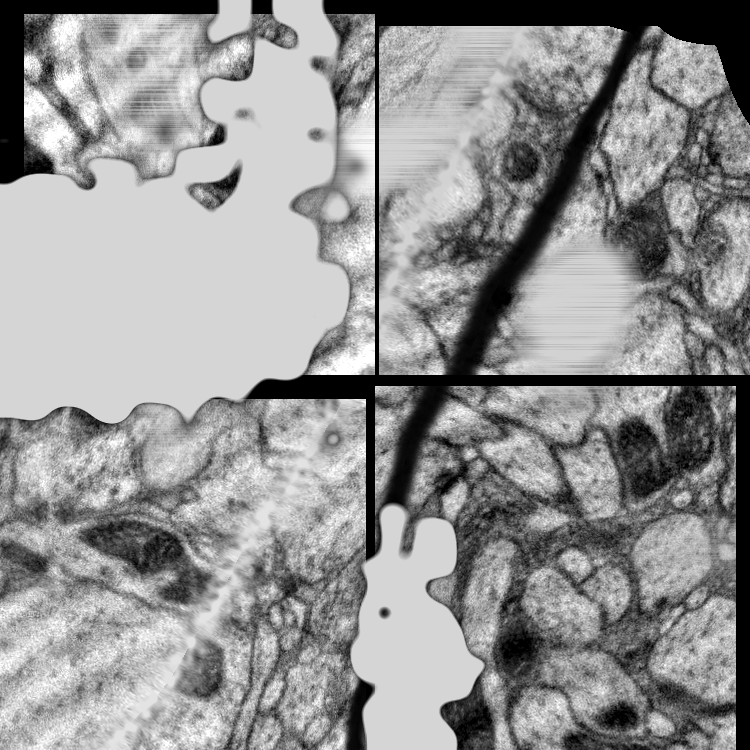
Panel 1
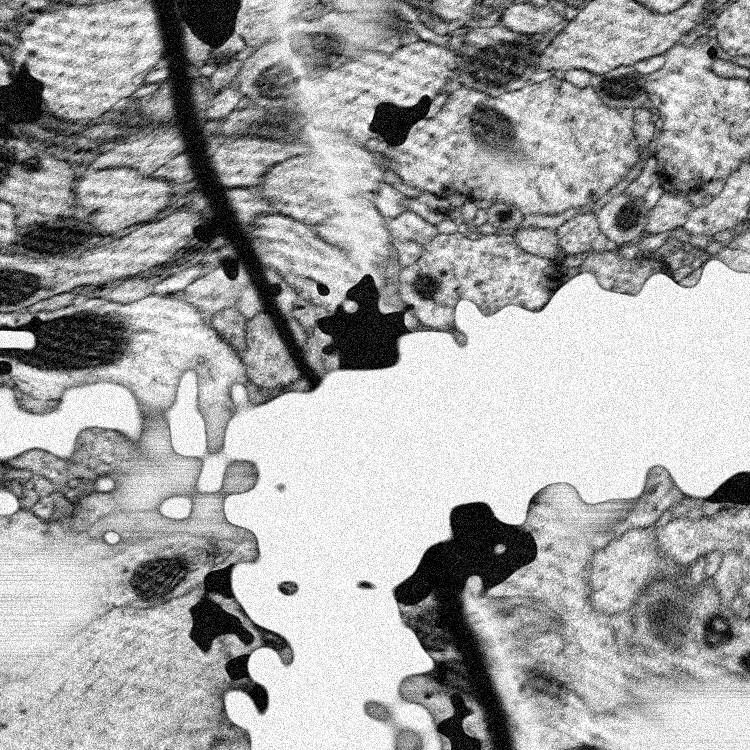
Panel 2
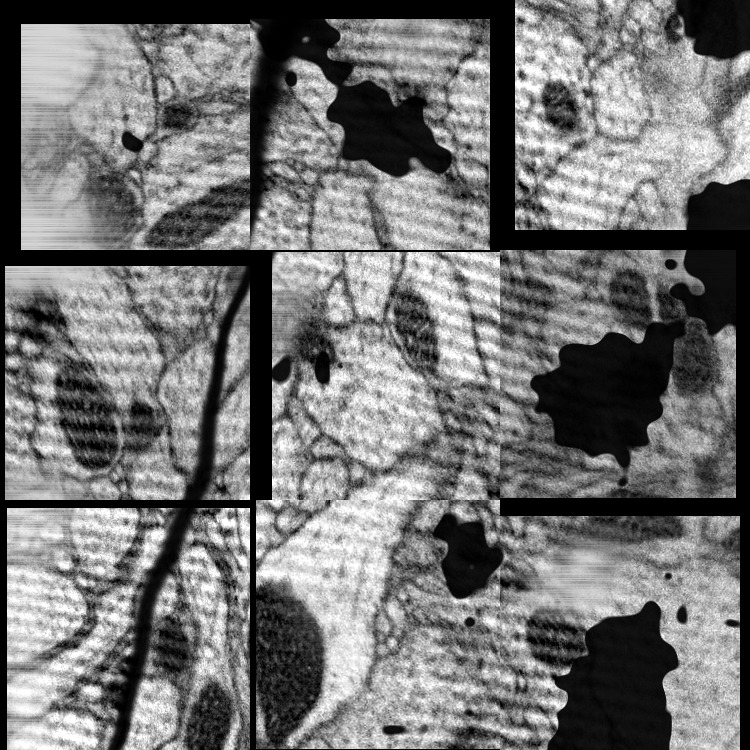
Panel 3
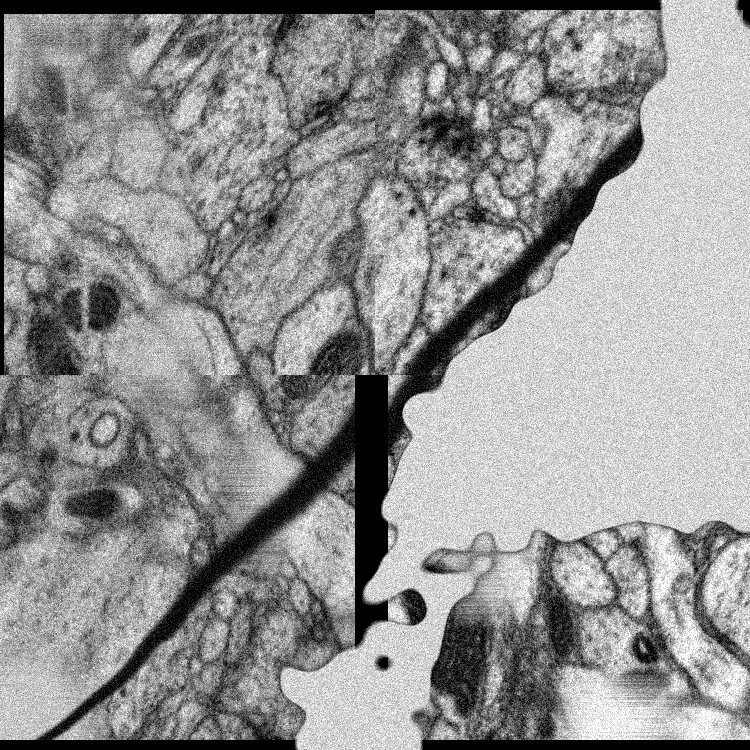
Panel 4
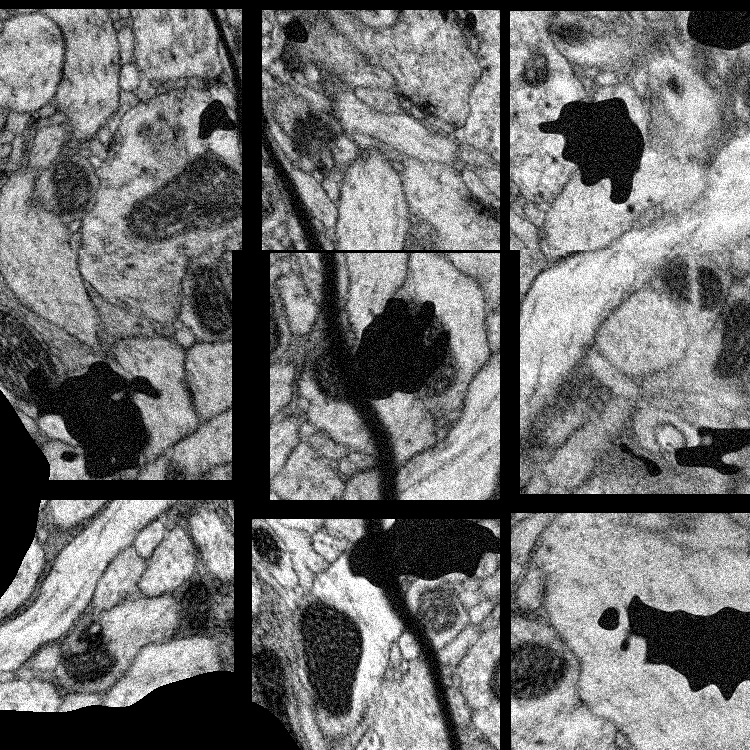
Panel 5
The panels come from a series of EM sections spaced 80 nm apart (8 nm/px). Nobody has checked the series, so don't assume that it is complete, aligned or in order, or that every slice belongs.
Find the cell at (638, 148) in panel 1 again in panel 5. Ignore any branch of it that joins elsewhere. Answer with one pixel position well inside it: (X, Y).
(90, 87)

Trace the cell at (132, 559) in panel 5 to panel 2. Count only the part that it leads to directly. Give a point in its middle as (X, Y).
(155, 149)

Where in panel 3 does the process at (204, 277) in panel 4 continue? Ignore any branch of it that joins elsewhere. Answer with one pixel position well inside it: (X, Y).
(565, 287)

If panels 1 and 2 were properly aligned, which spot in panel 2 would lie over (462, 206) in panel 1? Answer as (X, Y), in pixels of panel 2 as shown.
(600, 269)

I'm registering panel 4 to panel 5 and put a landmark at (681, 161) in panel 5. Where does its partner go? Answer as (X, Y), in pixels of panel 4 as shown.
(79, 187)

